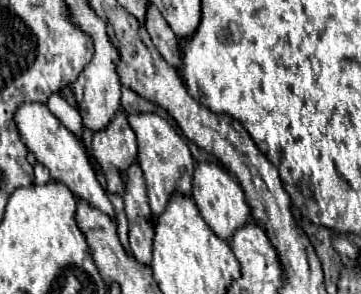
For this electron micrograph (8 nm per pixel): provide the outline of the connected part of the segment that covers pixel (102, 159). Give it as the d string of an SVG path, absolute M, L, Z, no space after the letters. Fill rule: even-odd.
M123 108L117 110L117 114L111 118L111 122L103 130L93 132L91 150L105 172L107 188L113 194L121 196L125 190L125 180L121 178L117 168L125 172L129 168L129 162L137 158L135 132L131 130L127 112Z

